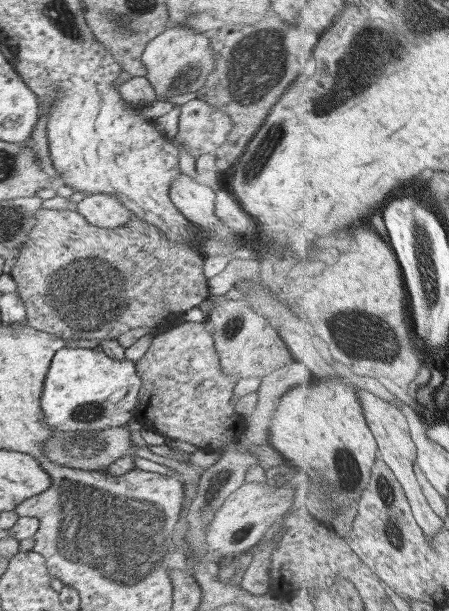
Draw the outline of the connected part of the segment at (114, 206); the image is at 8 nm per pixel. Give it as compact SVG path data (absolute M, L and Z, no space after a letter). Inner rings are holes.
M91 194L75 204L75 210L95 227L117 228L132 219L132 213L109 194Z

